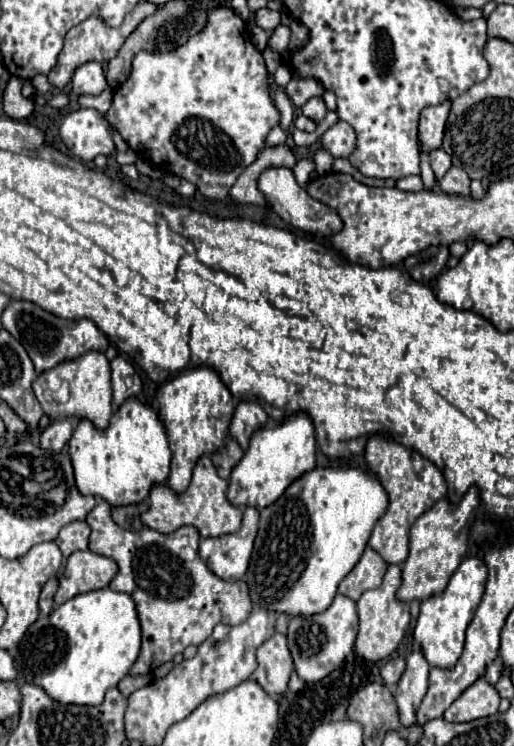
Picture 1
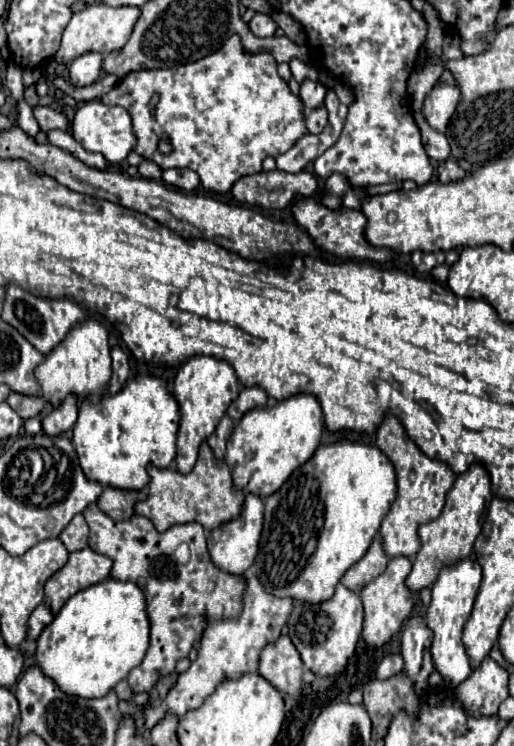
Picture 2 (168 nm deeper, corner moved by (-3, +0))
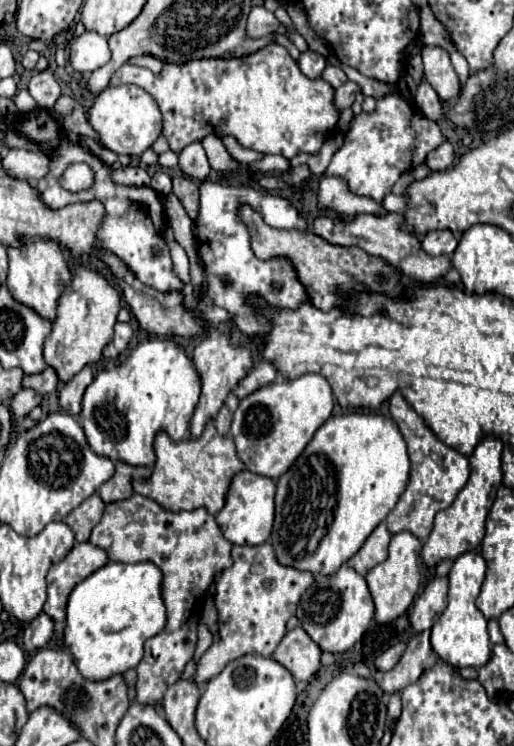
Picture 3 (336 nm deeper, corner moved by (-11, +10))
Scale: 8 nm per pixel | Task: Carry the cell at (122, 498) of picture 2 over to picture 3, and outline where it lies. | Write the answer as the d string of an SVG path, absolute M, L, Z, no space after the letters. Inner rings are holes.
M116 462L116 472L114 476L104 482L100 486L100 498L108 504L108 502L116 502L116 500L126 500L134 496L132 490L132 480L134 478L144 478L150 476L150 468L138 468L138 466L128 466L124 462Z

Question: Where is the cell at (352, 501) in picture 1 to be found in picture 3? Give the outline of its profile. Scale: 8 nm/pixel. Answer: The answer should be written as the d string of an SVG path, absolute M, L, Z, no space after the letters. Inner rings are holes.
M358 412L330 416L318 428L312 442L298 456L298 460L276 482L276 518L272 536L268 538L276 560L282 566L292 566L314 576L336 574L336 570L340 570L340 566L346 564L348 558L356 554L356 550L360 550L368 534L372 534L372 530L394 508L408 484L408 472L410 460L406 442L390 418Z

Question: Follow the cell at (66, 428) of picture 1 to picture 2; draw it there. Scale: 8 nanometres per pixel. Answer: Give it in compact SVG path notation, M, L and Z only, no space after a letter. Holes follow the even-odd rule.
M68 394L64 402L42 420L42 432L48 436L66 434L68 430L72 430L76 422L76 412L78 412L78 396Z

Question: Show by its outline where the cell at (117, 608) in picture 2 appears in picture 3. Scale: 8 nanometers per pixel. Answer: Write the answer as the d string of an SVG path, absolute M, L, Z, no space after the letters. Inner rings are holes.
M108 562L72 590L68 598L64 644L82 678L100 682L138 666L144 654L144 642L156 636L166 624L160 584L162 572L152 562Z

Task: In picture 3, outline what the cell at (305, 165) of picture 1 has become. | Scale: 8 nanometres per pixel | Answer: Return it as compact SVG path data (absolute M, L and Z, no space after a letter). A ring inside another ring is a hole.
M389 193L384 200L382 201L382 207L388 212L395 212L399 214L404 214L406 212L406 208L408 208L408 204L410 201L407 198L388 198L390 196Z

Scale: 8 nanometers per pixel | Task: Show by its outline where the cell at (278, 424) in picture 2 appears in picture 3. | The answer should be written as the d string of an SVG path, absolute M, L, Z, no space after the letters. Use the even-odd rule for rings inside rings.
M304 374L294 380L272 382L244 400L240 400L238 410L234 412L230 436L236 444L238 458L254 474L266 478L280 478L288 466L300 456L300 450L308 446L316 426L330 418L334 408L334 396L330 384L320 374Z

